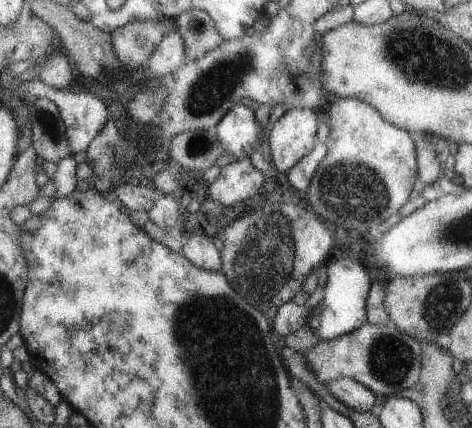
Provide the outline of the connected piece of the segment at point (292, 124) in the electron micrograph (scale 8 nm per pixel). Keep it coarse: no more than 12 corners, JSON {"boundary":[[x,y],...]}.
{"boundary":[[294,108],[268,135],[287,174],[319,143],[317,115]]}

